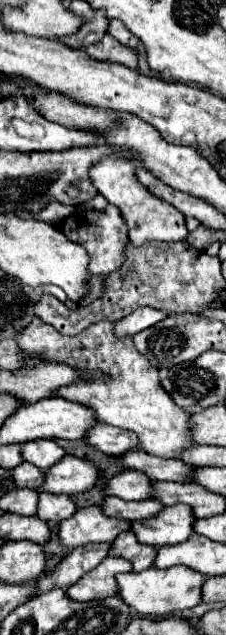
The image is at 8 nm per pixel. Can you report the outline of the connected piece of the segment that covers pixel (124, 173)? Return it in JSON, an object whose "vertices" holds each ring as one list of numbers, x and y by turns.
{"vertices":[[102,159,100,163,96,163,90,169,90,179,94,181,96,189,100,191,100,195,104,195,108,199,108,203,120,207,126,225,128,225,128,237,132,241,132,245,142,245,146,241,184,241,188,235,186,229,186,217,170,203,158,199,156,195,152,195,150,191,146,191,146,187,142,187,142,183,138,181,138,177,134,175,134,163,128,159]]}

